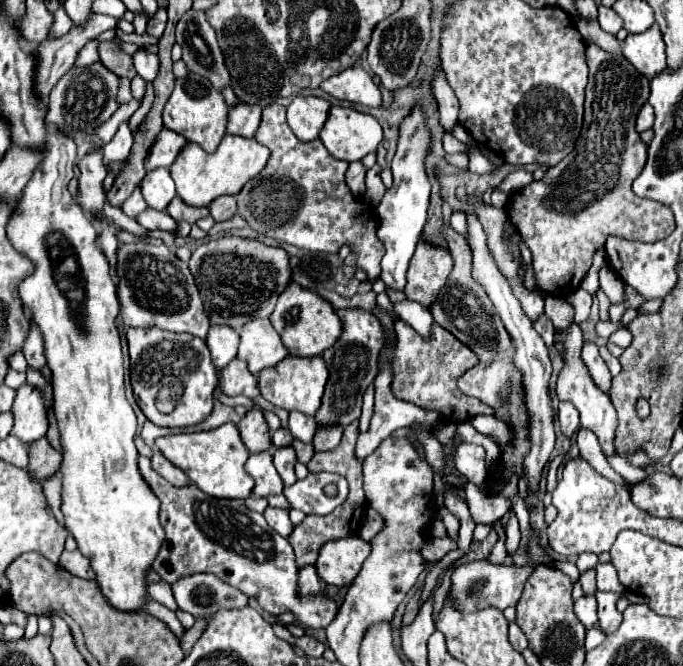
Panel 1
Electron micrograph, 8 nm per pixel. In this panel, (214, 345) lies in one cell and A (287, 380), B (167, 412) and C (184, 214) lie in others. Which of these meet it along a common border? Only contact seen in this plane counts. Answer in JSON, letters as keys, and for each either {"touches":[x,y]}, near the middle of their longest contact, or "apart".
{"A":"apart","B":{"touches":[210,356]},"C":"apart"}

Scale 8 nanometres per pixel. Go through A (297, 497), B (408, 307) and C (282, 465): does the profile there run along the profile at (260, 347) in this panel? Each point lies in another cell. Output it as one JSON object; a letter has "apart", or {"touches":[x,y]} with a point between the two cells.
{"A":"apart","B":"apart","C":"apart"}

